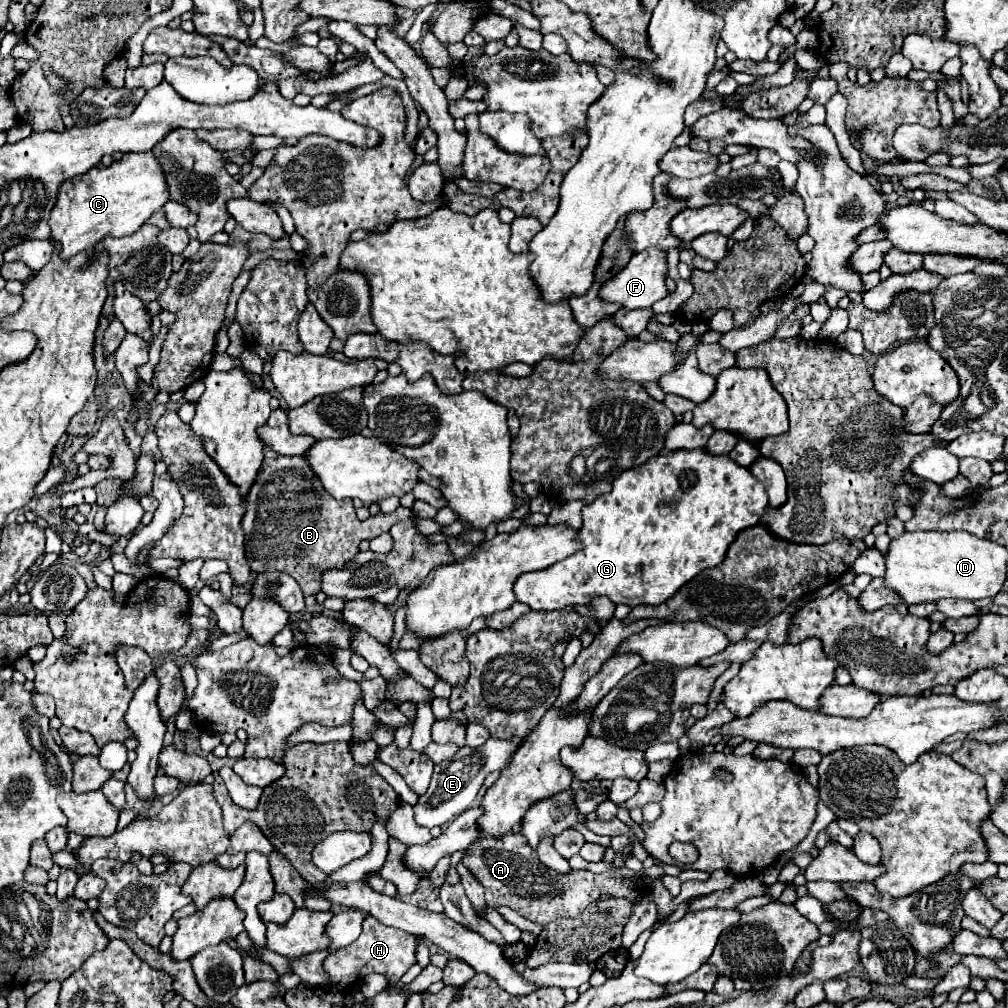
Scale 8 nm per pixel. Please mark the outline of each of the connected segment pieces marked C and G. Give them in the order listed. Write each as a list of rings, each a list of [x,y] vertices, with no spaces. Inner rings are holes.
[[[150,151],[144,153],[124,153],[120,161],[112,161],[110,167],[104,167],[102,163],[92,167],[88,173],[78,175],[76,179],[66,179],[60,183],[60,191],[56,197],[56,205],[50,213],[48,225],[50,225],[50,243],[56,245],[60,243],[60,259],[70,259],[76,253],[82,251],[92,251],[98,241],[104,237],[124,237],[132,235],[134,231],[140,229],[140,225],[164,203],[168,201],[168,187],[164,179],[164,171],[156,163]]]
[[[700,447],[700,451],[666,451],[654,455],[648,463],[622,471],[614,479],[610,493],[598,495],[582,509],[584,525],[576,533],[576,539],[584,543],[584,547],[576,555],[548,569],[520,575],[514,593],[520,603],[526,603],[534,611],[586,605],[602,595],[616,605],[624,603],[628,607],[662,603],[702,569],[722,563],[736,533],[754,527],[766,507],[768,495],[764,485],[728,455],[708,455],[704,447]]]

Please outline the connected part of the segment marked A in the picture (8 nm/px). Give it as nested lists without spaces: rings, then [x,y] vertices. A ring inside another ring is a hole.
[[[520,833],[504,835],[502,839],[492,837],[480,837],[472,847],[464,851],[462,863],[476,875],[476,879],[482,883],[486,893],[486,903],[492,909],[498,907],[510,907],[522,917],[530,921],[538,921],[540,925],[546,925],[554,919],[562,917],[576,917],[582,909],[586,909],[590,903],[594,903],[602,893],[614,895],[614,897],[626,897],[634,901],[640,893],[648,891],[648,885],[642,875],[648,875],[652,879],[658,879],[664,875],[662,867],[652,865],[650,869],[642,869],[642,873],[634,873],[626,867],[622,867],[618,873],[610,871],[602,875],[594,875],[592,871],[570,871],[566,877],[558,877],[548,867],[544,867],[538,861],[536,851],[532,851],[526,843],[526,839]],[[622,877],[636,877],[638,883],[626,883]]]

